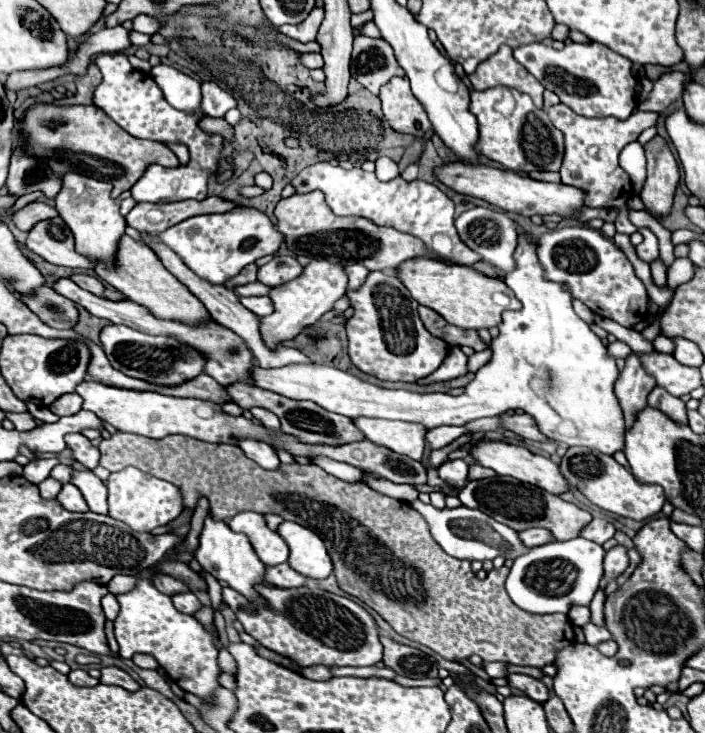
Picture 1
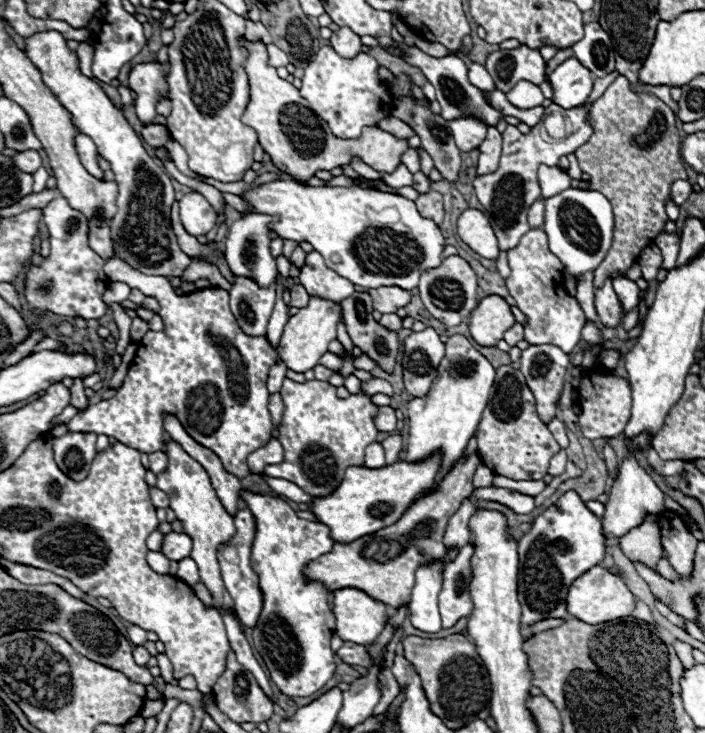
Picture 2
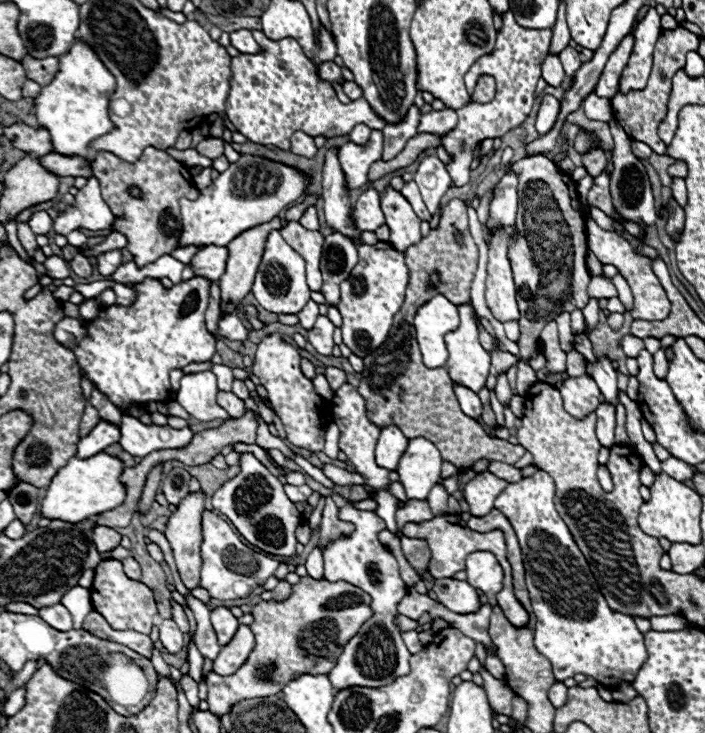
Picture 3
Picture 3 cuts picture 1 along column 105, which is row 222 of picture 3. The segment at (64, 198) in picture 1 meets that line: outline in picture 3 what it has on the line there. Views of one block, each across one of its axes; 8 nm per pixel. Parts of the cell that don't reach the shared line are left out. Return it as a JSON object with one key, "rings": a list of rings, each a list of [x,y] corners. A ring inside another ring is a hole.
{"rings":[[[242,154],[236,164],[230,164],[208,188],[200,192],[198,200],[180,200],[182,236],[180,248],[186,246],[228,246],[244,230],[276,218],[288,208],[306,188],[300,172],[290,166]]]}

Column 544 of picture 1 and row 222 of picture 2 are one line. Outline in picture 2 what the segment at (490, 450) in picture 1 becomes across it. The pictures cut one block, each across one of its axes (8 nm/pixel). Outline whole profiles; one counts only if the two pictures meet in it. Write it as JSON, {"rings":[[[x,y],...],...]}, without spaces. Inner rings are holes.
{"rings":[[[468,208],[458,218],[458,236],[482,258],[496,260],[500,254],[498,240],[488,216],[480,210]]]}

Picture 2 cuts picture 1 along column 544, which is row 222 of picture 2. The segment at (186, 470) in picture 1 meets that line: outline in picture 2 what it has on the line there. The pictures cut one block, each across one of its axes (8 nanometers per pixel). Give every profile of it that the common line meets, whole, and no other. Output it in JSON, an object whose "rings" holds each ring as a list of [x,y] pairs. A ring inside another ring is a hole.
{"rings":[[[624,76],[616,78],[616,82],[604,92],[604,96],[598,102],[594,102],[590,110],[590,118],[592,118],[594,134],[590,142],[586,142],[580,150],[576,150],[576,158],[578,158],[582,172],[590,176],[590,188],[600,190],[610,200],[612,210],[614,210],[614,242],[604,262],[596,268],[596,278],[594,278],[594,286],[600,288],[610,274],[626,276],[626,270],[638,260],[640,252],[648,244],[652,244],[656,234],[664,228],[668,220],[664,212],[664,200],[670,194],[672,182],[688,180],[688,168],[680,156],[682,138],[676,126],[674,112],[654,94],[632,92],[628,78]]]}

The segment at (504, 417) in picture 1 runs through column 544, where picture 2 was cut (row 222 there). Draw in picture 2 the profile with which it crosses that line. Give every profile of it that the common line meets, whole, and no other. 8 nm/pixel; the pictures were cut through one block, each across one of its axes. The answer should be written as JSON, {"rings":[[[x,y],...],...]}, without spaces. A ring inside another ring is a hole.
{"rings":[[[430,190],[426,194],[420,194],[414,202],[416,202],[416,208],[420,210],[420,214],[424,214],[426,218],[432,218],[436,224],[442,224],[442,220],[444,220],[442,194]]]}

